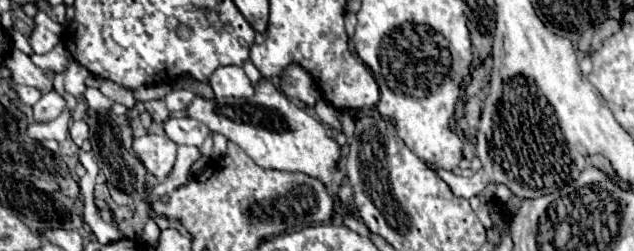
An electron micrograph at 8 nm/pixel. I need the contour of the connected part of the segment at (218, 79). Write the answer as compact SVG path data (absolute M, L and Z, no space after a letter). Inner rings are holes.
M221 66L213 76L209 76L209 84L217 98L235 96L235 98L249 98L253 96L253 84L249 82L247 74L241 66Z

